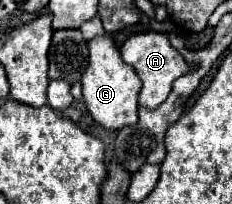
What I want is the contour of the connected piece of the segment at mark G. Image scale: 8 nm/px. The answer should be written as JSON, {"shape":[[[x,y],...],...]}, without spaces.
{"shape":[[[109,35],[93,37],[89,43],[89,63],[81,77],[83,85],[83,101],[93,117],[101,127],[109,131],[119,131],[127,125],[135,125],[137,121],[137,99],[139,99],[139,77],[133,73],[131,65],[123,63],[119,57],[119,49]]]}

